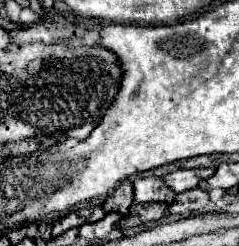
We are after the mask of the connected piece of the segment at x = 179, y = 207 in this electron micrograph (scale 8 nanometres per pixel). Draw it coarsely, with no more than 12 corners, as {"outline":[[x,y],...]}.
{"outline":[[202,189],[176,195],[168,207],[172,215],[202,213],[210,197]]}

